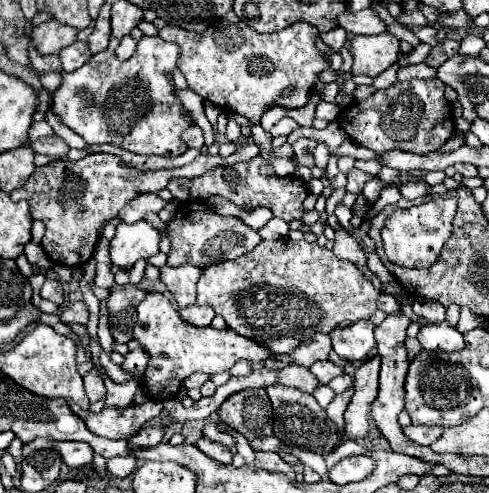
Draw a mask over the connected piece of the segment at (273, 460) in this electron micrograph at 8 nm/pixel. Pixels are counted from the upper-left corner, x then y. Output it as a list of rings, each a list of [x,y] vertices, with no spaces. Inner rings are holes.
[[[262,453],[262,462],[255,460],[256,469],[268,469],[268,471],[282,471],[286,473],[288,477],[294,477],[294,469],[290,465],[286,465],[282,461],[282,457],[278,453]]]

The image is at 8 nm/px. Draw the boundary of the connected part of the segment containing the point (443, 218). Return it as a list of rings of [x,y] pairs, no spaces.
[[[436,197],[427,203],[410,207],[410,209],[396,209],[384,229],[382,229],[382,243],[386,257],[402,267],[408,269],[424,269],[432,265],[438,255],[442,245],[448,241],[452,233],[452,219],[456,215],[456,199],[454,197]]]

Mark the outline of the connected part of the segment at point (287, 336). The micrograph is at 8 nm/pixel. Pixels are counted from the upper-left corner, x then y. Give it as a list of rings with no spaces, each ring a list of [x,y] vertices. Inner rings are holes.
[[[288,237],[278,241],[260,241],[252,253],[246,253],[234,261],[222,261],[210,265],[202,271],[198,281],[198,305],[212,307],[228,327],[244,337],[254,337],[254,341],[266,345],[272,353],[290,353],[300,345],[300,339],[314,335],[316,331],[330,333],[342,321],[360,321],[370,319],[376,311],[376,301],[380,291],[356,269],[354,263],[338,259],[330,249],[316,243],[292,241]],[[254,295],[254,315],[250,305],[244,305],[244,299]]]

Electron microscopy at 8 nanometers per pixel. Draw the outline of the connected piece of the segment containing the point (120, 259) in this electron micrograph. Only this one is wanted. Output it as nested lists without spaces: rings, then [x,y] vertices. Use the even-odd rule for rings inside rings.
[[[138,221],[134,225],[120,223],[116,227],[116,235],[110,239],[110,259],[118,267],[132,267],[138,259],[148,259],[158,253],[158,243],[160,243],[160,233],[156,227],[148,225],[146,221]]]

